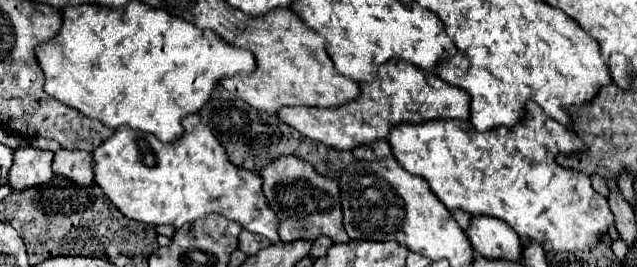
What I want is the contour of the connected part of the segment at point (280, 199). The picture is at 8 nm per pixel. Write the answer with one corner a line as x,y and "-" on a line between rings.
277,160
261,172
263,192
273,204
281,224
279,236
283,242
293,240
315,240
319,236
329,236
333,242
349,242
349,236
343,228
343,212
341,212
341,192
335,180
319,176
311,164
303,160

